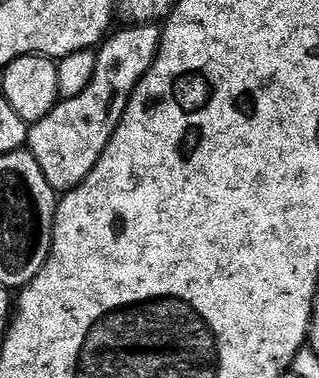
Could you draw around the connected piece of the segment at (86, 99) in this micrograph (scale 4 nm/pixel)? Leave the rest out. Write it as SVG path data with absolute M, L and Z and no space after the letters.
M133 23L129 29L106 36L96 50L94 74L89 85L75 99L58 100L54 109L42 121L32 122L28 130L28 152L33 154L39 171L58 191L68 191L80 185L99 163L107 143L123 119L123 111L135 87L147 75L161 46L161 29L153 23Z

